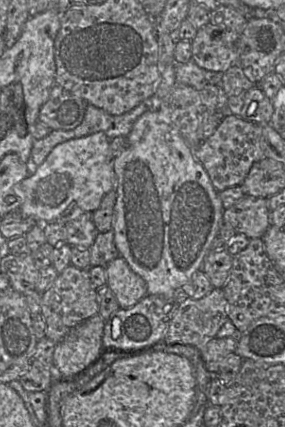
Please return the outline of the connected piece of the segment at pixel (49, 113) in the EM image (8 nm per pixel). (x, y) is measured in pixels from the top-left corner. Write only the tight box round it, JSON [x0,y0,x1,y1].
[38,84,88,130]

